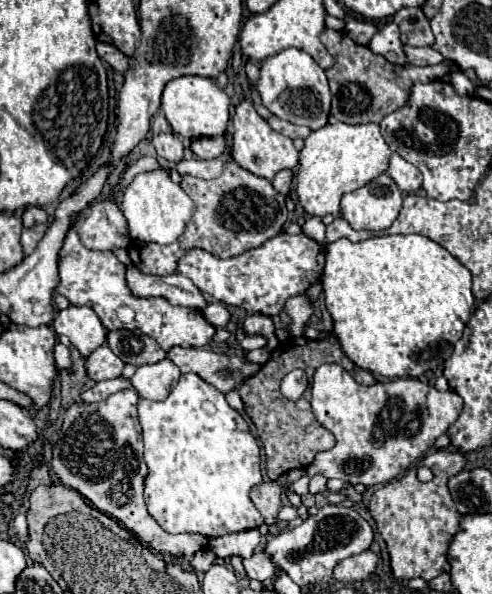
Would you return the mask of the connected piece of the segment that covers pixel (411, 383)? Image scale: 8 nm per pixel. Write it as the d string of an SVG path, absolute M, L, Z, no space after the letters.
M322 364L314 374L312 412L316 420L336 436L336 446L328 452L318 452L314 462L306 468L304 478L290 484L290 490L300 496L306 494L310 476L318 472L326 478L340 478L350 484L386 484L404 474L440 434L446 434L460 410L462 398L456 392L438 392L418 378L398 378L362 386L342 366Z

